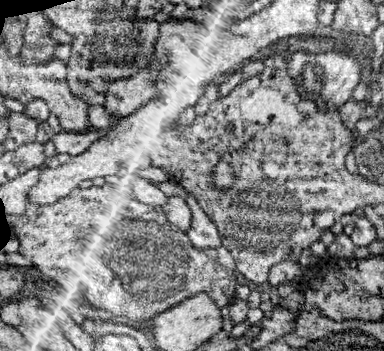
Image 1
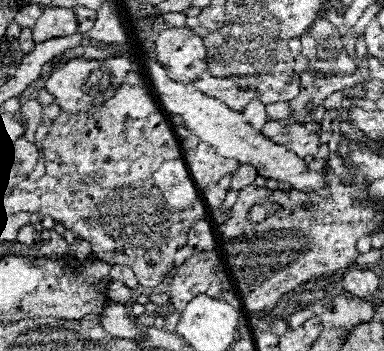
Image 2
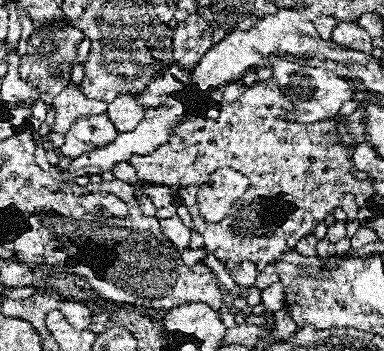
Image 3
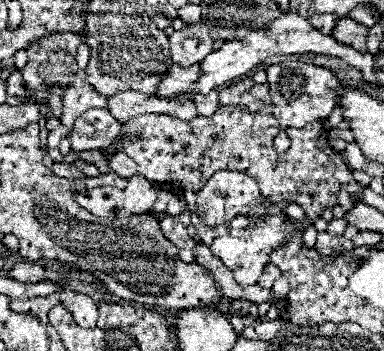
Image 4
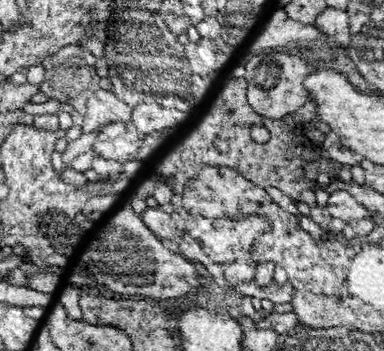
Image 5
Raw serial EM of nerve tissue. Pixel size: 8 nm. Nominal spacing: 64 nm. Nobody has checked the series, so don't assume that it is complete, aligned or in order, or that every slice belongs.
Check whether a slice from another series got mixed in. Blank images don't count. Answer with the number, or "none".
none

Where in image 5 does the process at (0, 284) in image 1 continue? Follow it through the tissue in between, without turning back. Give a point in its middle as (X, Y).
(46, 283)

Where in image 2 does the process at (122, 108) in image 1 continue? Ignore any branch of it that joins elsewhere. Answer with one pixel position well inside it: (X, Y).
(223, 89)

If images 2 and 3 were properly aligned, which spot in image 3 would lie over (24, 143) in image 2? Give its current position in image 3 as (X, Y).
(371, 144)

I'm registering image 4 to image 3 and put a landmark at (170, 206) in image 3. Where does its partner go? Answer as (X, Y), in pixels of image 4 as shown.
(169, 205)

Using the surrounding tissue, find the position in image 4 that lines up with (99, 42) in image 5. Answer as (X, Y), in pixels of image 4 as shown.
(86, 36)

